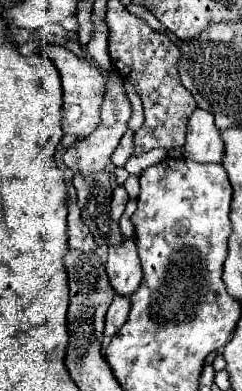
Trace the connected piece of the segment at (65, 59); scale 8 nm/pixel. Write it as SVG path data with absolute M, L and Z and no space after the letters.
M47 44L41 48L41 54L49 56L53 64L57 66L63 82L63 118L61 118L61 128L63 134L73 134L77 138L87 138L97 126L99 126L99 108L105 96L105 76L101 70L87 60L77 58L73 52L69 52L63 46Z

